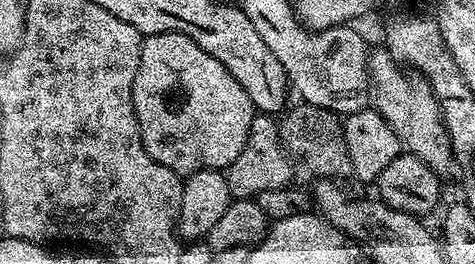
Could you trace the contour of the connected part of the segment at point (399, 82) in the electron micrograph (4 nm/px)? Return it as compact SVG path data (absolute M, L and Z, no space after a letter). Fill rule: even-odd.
M387 49L379 50L373 50L368 56L368 82L374 110L383 117L386 125L390 125L390 129L394 129L401 148L407 154L421 159L436 175L447 176L447 171L451 172L454 167L452 146L440 106L432 96L428 80L419 73L412 73L407 79L404 76L405 68L396 62L392 54Z

